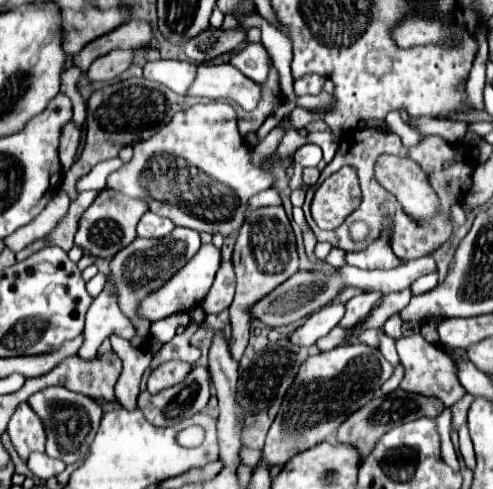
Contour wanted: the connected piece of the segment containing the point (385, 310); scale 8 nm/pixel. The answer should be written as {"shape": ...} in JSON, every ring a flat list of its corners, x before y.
{"shape":[[406,288,406,290,398,292,398,294,388,294,388,296,384,296,382,304,372,312,372,316,352,334,352,340,354,340,362,330,366,330,366,328,380,328,394,312,400,312,400,310,410,302,410,298,412,298,410,288]]}

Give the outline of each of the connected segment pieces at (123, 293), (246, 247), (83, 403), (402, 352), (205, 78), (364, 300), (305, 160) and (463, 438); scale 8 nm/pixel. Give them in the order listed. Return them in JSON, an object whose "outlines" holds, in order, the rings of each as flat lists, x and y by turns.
{"outlines":[[[174,228,174,232,170,232,170,236,164,236,164,238,136,238,132,244,122,248,122,252,114,256,114,260,110,260,110,280,118,292,118,306,122,314,130,318,130,322,136,326,136,332,138,332,138,336,130,340,134,348,146,350,150,340,150,332,148,332,150,322,138,320,138,304,146,296,150,296,154,288,160,288,162,284,166,284,166,280,170,280,170,276,174,276,174,272,178,272,198,252,198,248,200,248,200,236,196,230]],[[282,206,258,208,246,216,246,220,236,236,232,264,234,264,234,272,236,272,238,282,236,282,236,296,234,296,234,302,230,306,230,316,232,316,230,356,234,356,234,360,240,360,244,350,246,350,248,336,250,336,250,322,252,320,250,320,248,308,256,300,260,300,262,296,272,292,278,284,288,280,298,270,296,240,294,240,292,226,288,222]],[[50,386,30,396,30,406,40,416,42,424,46,424,46,454,50,458,58,458,64,464,76,464,86,458,102,418,102,406,96,400,62,386]],[[408,334,408,336,400,336,396,340,396,350,400,356,400,362,406,368,406,374,400,382,400,388,406,392,414,392,414,394,422,394,422,396,434,396,438,400,444,402,446,408,450,408,452,404,456,404,464,394,464,386,458,380,458,368,454,358,444,350,442,344,430,344,422,338,422,334]],[[200,64,188,96,206,96,212,100,228,98,238,102,244,110,254,110,260,100,260,86,246,78,230,64,206,66]],[[362,292,362,294,354,296,352,300,348,300,348,302,346,302,346,312,344,312,342,320,340,320,340,326,342,326,342,328,352,328,360,318,364,318,364,316,370,312,372,304,374,304,378,298,380,298,380,294]],[[304,144,302,148,296,150,294,154,294,162,298,162,300,166,308,168,308,166,318,166,318,162,322,160,322,150,316,144]],[[464,424,462,428,460,428,460,454,462,454,462,458,464,458,464,464,466,464,466,468,470,468,470,470,474,470,474,464,476,464,476,458,474,458,474,448,472,448,472,440,470,440,470,436,468,436,468,426]]]}

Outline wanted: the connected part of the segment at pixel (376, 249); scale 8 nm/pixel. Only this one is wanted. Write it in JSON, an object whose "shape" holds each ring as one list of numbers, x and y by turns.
{"shape":[[382,232,382,236,368,244,362,252,346,252,346,264,362,268,362,270,376,270,376,268,396,268,400,266,400,260,394,256,390,248,389,236]]}

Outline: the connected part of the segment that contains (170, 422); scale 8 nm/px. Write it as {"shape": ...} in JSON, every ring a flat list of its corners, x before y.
{"shape":[[196,366,184,382,166,388,158,394,142,392,138,408,154,426,174,426,200,412,210,398,210,374,206,368]]}

